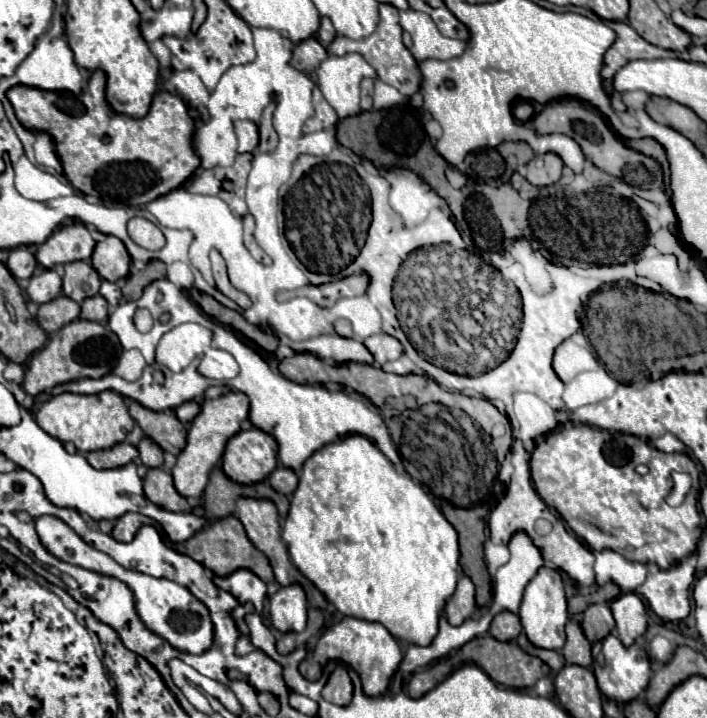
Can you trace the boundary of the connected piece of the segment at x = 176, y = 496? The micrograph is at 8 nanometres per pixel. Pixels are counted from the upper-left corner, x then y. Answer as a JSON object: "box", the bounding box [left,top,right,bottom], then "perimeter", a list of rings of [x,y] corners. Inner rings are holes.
{"box":[143,468,191,512],"perimeter":[[[149,468],[143,480],[143,488],[145,496],[157,506],[163,506],[171,512],[191,512],[191,504],[175,490],[171,474],[163,468]]]}

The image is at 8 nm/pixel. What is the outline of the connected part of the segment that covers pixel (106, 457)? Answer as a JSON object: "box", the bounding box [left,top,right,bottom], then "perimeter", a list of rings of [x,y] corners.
{"box":[87,442,139,468],"perimeter":[[[121,442],[113,448],[107,448],[107,450],[89,452],[87,460],[93,468],[119,468],[119,466],[133,462],[137,456],[139,456],[139,450],[133,444]]]}

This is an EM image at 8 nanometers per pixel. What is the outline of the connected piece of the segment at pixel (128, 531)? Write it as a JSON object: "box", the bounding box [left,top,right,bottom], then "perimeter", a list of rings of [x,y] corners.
{"box":[113,512,155,542],"perimeter":[[[129,512],[123,514],[121,518],[115,520],[115,528],[113,528],[113,538],[119,542],[131,542],[137,534],[137,530],[141,526],[155,526],[155,522],[139,512]]]}

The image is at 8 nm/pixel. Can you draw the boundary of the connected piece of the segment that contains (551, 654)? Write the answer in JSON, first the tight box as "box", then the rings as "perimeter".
{"box":[517,634,565,672],"perimeter":[[[521,634],[521,636],[517,638],[517,644],[519,644],[527,654],[541,658],[541,660],[543,660],[543,662],[553,670],[553,672],[559,672],[559,670],[565,666],[565,658],[563,658],[563,654],[561,654],[561,652],[539,648],[539,646],[531,644],[531,642],[527,640],[527,636],[525,636],[525,634]]]}

